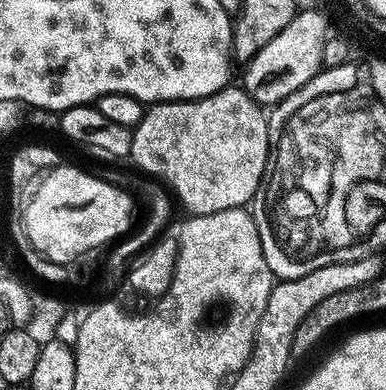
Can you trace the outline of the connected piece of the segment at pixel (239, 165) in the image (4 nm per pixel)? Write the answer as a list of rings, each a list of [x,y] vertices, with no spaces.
[[[227,86],[199,100],[151,103],[132,131],[134,137],[129,159],[134,160],[136,167],[143,168],[147,177],[157,178],[169,185],[177,203],[182,203],[190,216],[246,208],[264,183],[270,153],[270,121],[263,105],[257,104],[241,86]]]

